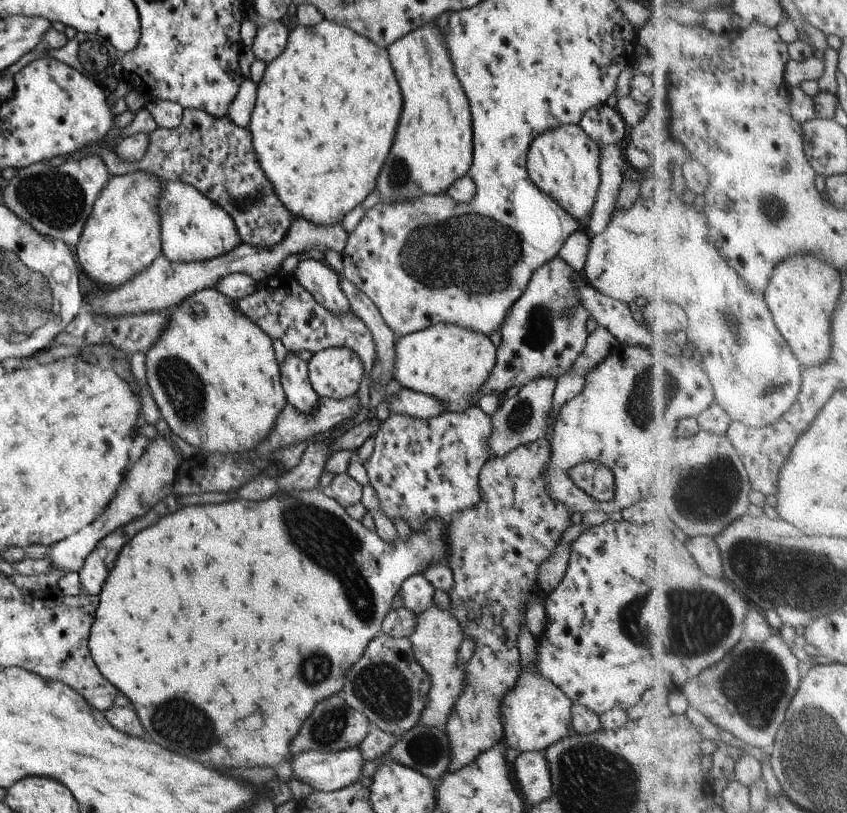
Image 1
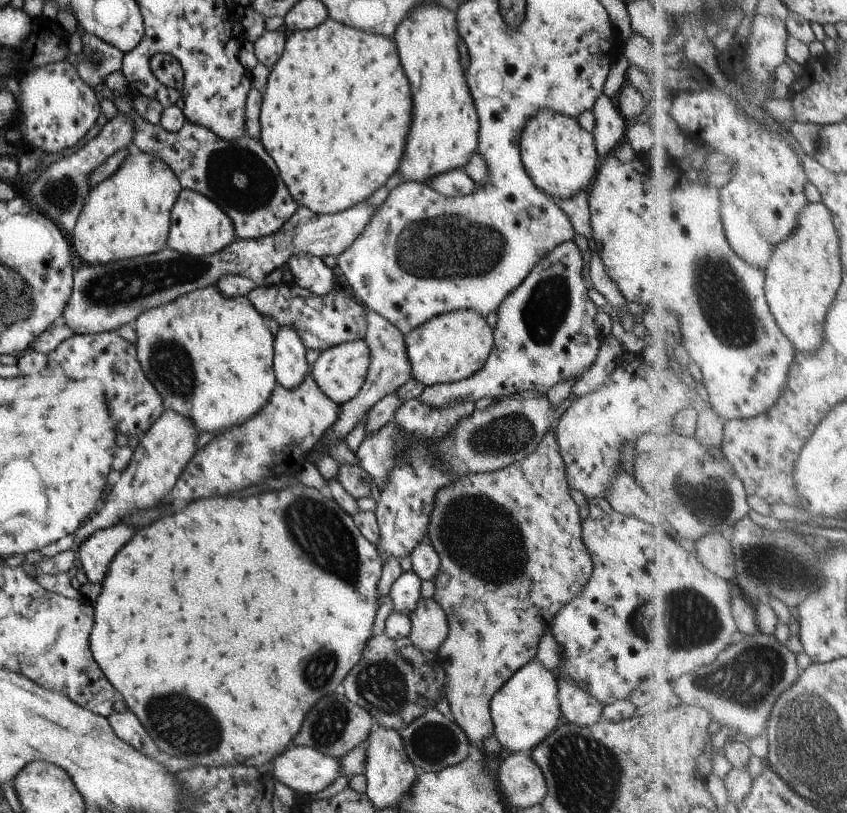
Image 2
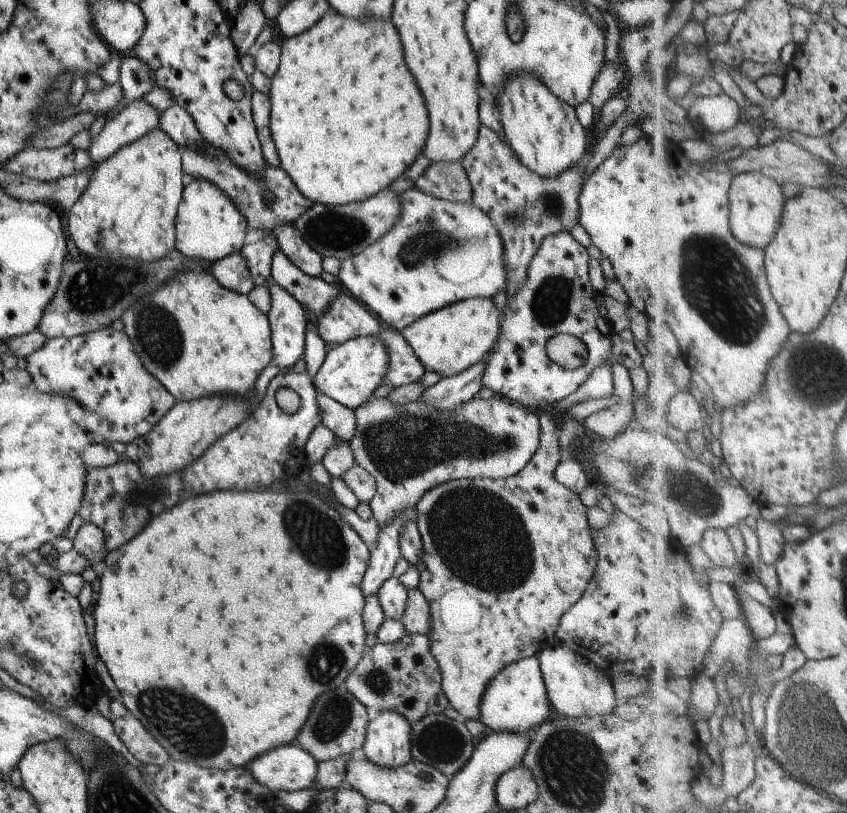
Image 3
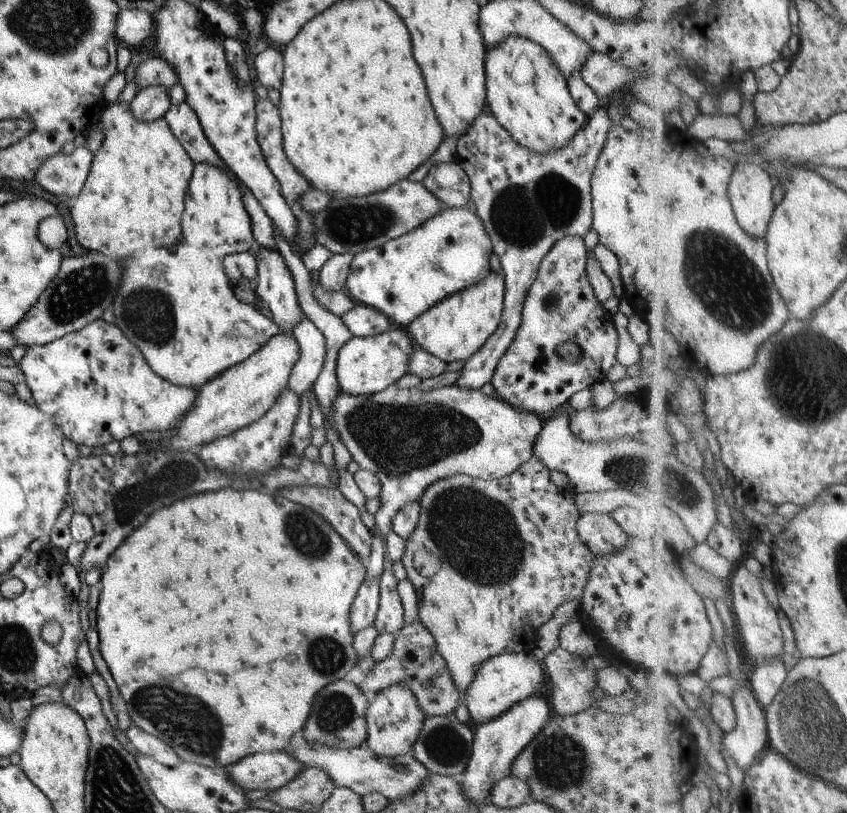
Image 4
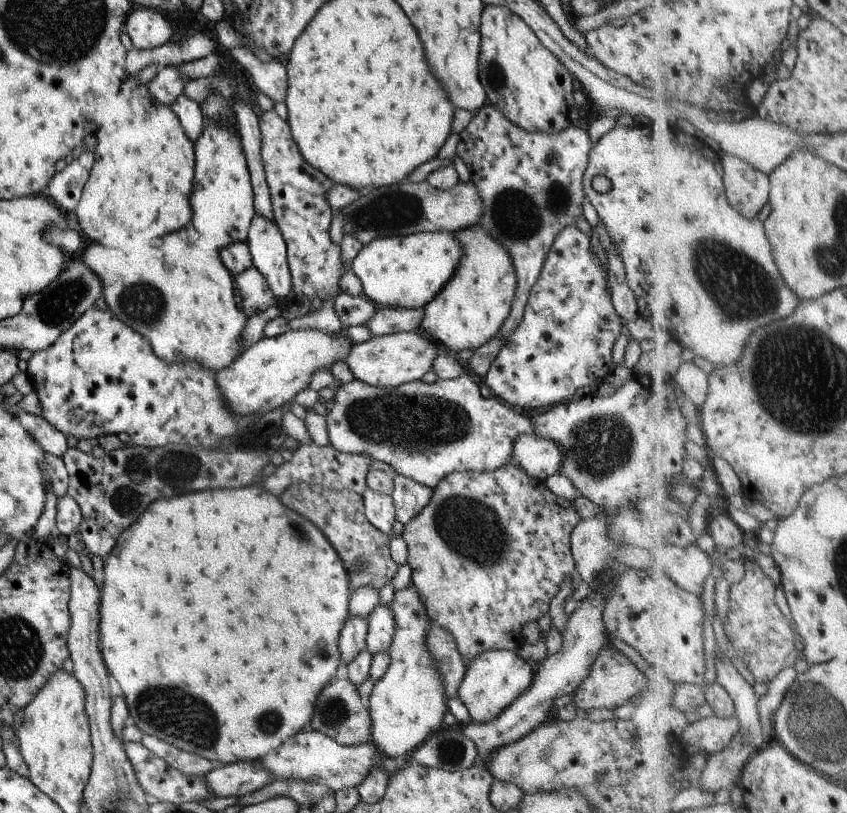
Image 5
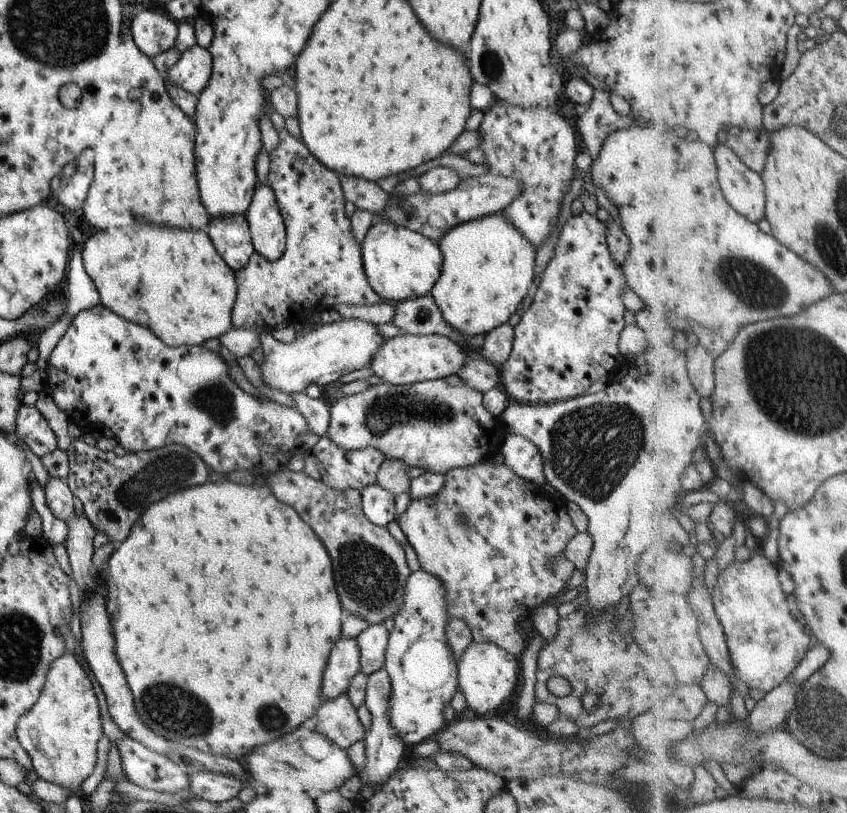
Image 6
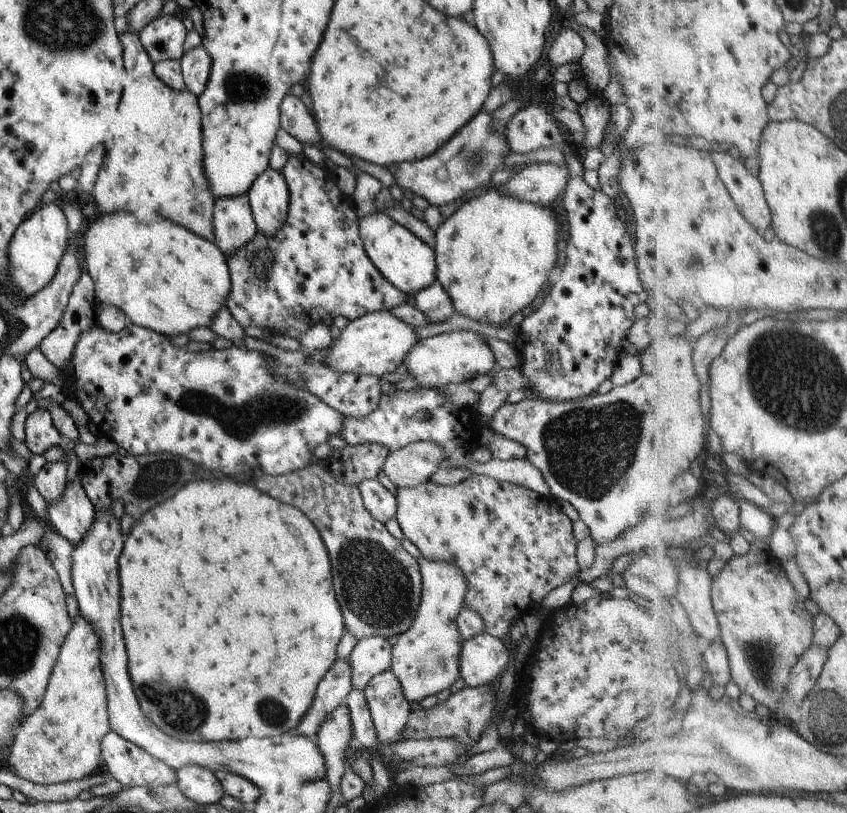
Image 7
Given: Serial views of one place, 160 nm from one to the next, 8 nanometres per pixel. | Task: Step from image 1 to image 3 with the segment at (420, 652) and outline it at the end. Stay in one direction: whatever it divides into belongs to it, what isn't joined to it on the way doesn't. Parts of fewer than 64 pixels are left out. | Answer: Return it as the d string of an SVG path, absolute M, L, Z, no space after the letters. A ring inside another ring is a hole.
M417 587L406 590L405 609L399 621L405 628L406 633L423 633L427 635L430 624L428 611L427 602Z

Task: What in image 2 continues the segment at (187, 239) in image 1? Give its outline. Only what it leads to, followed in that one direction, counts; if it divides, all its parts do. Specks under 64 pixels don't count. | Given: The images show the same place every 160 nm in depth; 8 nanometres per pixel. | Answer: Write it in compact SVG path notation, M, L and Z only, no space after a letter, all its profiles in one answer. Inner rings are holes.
M181 189L170 210L165 246L182 255L207 256L223 250L236 239L231 219L212 200L194 190Z

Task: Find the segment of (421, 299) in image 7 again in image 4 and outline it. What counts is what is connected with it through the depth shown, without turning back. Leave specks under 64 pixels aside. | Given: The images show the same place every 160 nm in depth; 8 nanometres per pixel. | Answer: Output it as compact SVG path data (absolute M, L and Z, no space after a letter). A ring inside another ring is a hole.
M355 303L351 310L341 314L339 318L352 337L373 336L395 327L381 312L361 303Z

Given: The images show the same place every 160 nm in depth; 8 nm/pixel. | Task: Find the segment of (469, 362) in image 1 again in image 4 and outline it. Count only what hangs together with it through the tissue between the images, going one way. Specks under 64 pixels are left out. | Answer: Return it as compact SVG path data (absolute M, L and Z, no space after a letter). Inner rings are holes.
M490 270L475 286L467 286L465 290L458 290L457 294L450 294L441 302L430 306L403 329L414 346L439 358L445 364L467 360L497 328L502 313L503 292L502 273L497 274Z

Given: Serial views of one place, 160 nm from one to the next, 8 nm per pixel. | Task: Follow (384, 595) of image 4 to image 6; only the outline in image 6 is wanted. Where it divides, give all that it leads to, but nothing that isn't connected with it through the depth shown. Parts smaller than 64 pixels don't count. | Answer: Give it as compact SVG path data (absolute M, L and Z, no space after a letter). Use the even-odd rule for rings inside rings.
M383 623L369 625L356 636L360 672L366 677L382 668L387 639Z

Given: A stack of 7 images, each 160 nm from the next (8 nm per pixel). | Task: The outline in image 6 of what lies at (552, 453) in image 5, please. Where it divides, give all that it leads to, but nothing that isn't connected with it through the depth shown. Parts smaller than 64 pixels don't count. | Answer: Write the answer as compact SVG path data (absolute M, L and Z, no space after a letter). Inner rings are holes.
M504 433L499 444L499 455L503 464L513 471L519 478L543 485L542 460L539 451L532 442L522 436Z

